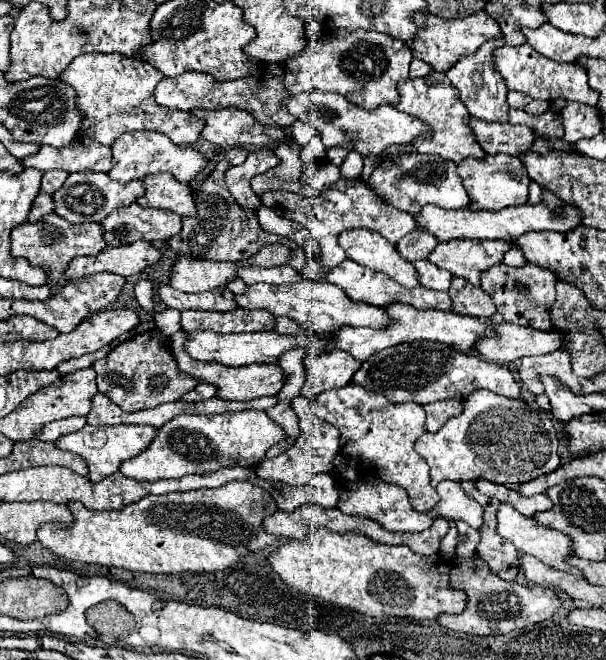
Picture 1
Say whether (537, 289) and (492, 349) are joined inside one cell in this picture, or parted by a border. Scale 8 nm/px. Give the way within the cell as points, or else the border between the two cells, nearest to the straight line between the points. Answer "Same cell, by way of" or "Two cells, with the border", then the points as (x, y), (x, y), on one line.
Two cells, with the border (499, 319), (501, 321), (513, 322), (514, 324), (521, 324), (522, 326), (531, 326), (532, 328), (539, 328), (540, 330), (554, 330)

